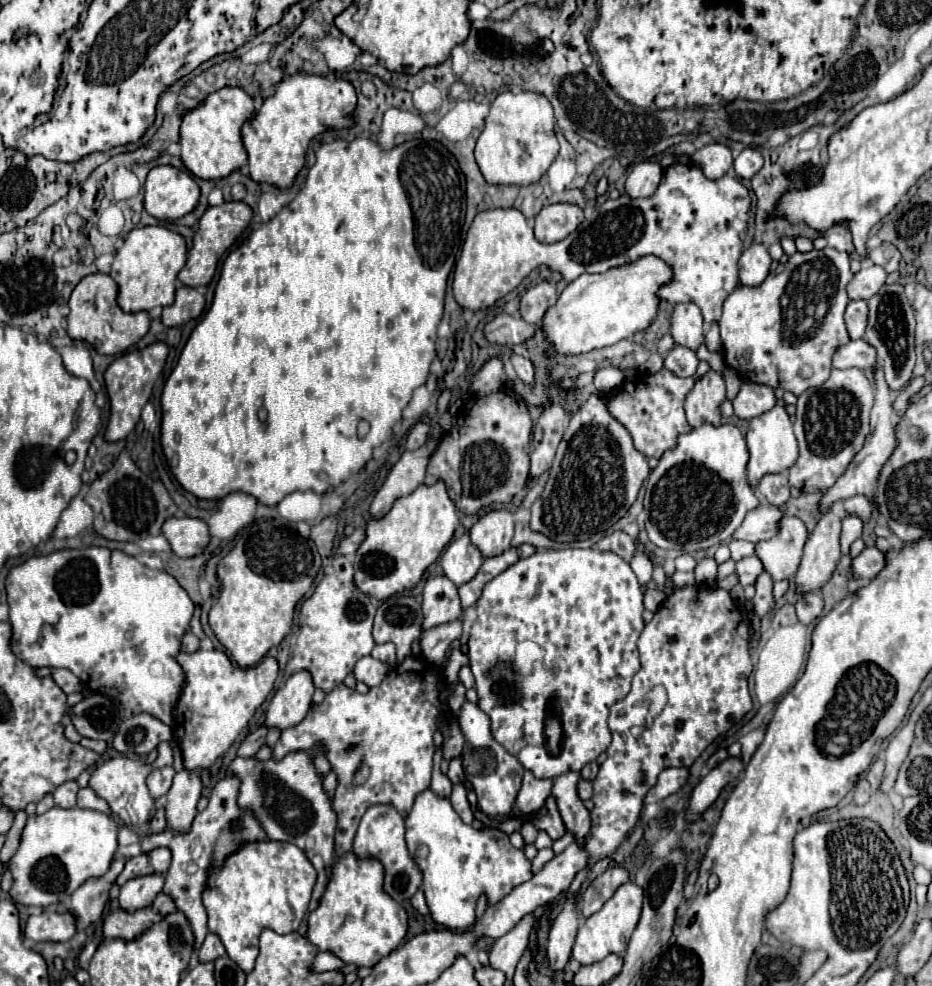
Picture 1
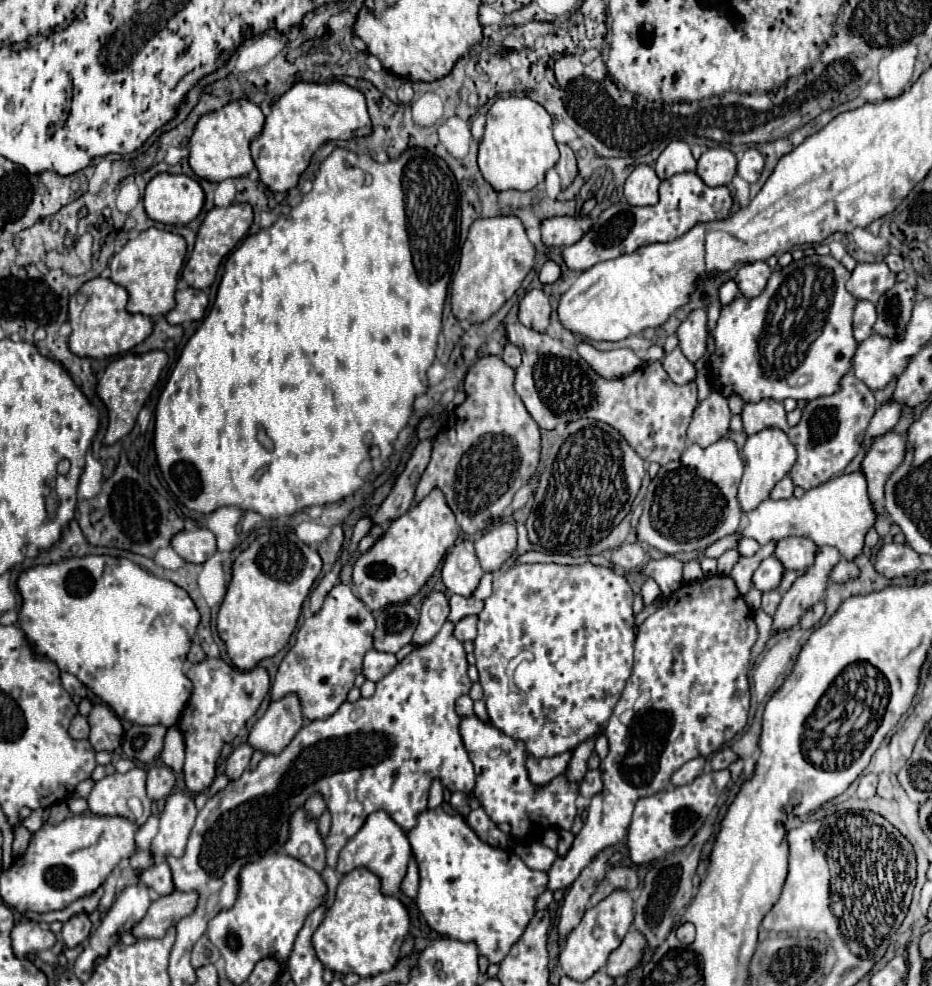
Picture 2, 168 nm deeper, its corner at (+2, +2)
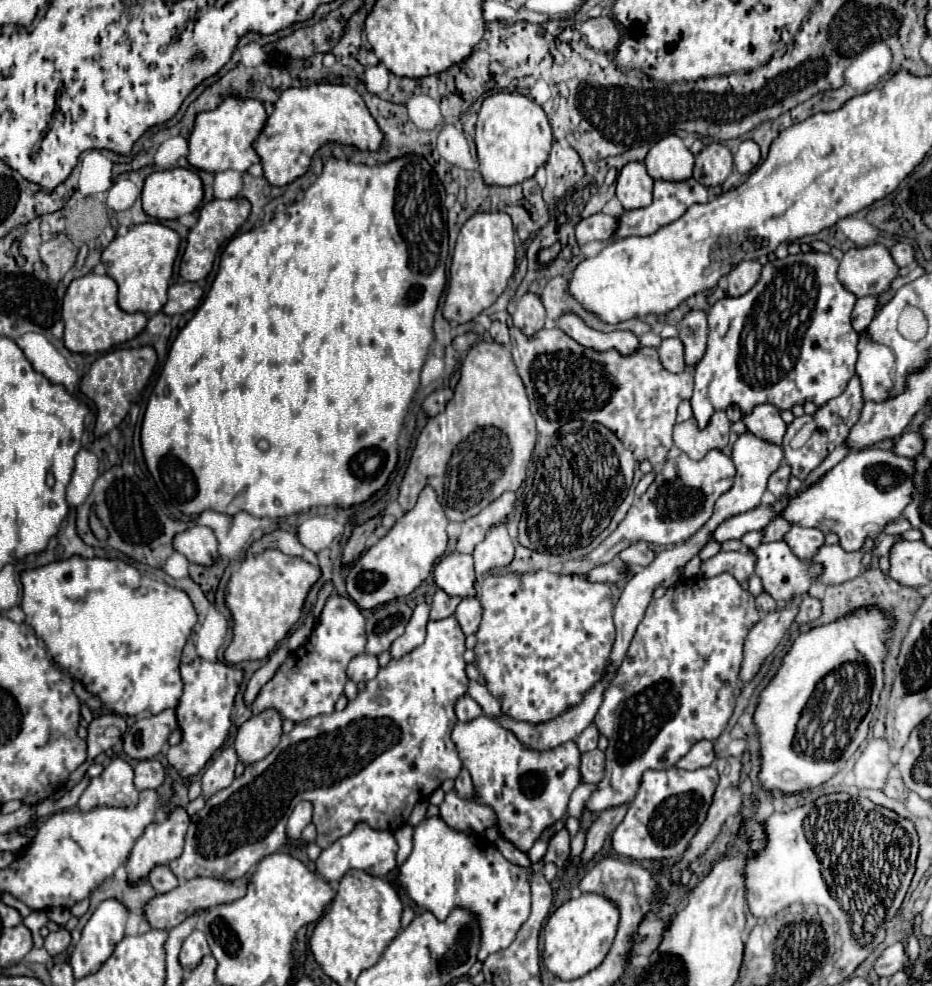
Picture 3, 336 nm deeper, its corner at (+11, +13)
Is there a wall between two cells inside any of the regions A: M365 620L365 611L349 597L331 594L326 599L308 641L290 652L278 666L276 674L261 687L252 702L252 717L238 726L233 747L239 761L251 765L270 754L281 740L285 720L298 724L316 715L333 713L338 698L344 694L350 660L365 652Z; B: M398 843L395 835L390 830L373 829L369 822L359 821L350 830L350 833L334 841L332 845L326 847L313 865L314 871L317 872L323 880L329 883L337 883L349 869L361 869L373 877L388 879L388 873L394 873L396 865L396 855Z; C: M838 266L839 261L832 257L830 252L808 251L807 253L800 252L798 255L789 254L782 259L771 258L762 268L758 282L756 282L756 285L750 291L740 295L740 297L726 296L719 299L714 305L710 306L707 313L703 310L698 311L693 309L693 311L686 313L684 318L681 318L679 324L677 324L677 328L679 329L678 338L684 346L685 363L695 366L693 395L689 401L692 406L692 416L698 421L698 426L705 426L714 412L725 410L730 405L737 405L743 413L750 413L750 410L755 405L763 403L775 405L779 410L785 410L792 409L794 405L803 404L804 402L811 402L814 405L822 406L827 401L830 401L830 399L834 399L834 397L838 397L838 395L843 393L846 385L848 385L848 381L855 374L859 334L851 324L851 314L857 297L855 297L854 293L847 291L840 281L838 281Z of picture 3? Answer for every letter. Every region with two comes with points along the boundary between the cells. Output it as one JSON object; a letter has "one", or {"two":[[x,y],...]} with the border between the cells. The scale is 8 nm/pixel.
{"A":{"two":[[253,714],[265,708],[273,708],[285,719]]},"B":"one","C":{"two":[[707,313],[705,351],[695,365]]}}

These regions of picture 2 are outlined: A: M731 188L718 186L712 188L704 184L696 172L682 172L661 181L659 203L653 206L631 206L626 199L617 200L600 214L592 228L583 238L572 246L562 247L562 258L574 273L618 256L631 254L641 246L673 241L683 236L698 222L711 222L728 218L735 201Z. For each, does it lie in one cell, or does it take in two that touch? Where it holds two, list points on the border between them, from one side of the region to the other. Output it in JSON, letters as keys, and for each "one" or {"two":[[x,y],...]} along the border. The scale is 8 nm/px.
{"A":"one"}

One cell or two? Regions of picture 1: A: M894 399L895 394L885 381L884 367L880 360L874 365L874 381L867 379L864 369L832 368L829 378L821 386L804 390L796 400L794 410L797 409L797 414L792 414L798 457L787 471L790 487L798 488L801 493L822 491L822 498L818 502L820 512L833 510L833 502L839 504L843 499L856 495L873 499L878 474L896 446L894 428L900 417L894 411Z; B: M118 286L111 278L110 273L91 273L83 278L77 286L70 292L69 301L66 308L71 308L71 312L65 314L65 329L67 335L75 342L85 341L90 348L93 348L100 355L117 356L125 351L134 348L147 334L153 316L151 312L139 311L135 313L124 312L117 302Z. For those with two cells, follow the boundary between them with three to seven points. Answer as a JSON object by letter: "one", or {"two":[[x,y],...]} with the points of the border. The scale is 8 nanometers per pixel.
{"A":{"two":[[872,381],[873,405],[863,444],[844,472],[822,491]]},"B":"one"}

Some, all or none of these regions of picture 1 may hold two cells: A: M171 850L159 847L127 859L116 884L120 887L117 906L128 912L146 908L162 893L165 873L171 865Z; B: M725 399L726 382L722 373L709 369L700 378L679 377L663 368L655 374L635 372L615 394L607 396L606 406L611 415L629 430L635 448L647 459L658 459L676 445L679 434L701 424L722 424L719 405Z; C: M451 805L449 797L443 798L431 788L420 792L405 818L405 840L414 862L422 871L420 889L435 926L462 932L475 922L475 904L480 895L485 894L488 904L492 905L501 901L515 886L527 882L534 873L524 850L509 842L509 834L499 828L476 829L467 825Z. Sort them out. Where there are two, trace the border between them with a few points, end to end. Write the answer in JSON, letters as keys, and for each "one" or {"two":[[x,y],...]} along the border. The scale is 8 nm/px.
{"A":{"two":[[164,874],[155,872],[139,875],[127,880],[121,886]]},"B":{"two":[[696,378],[683,400],[686,422],[691,428]]},"C":"one"}

